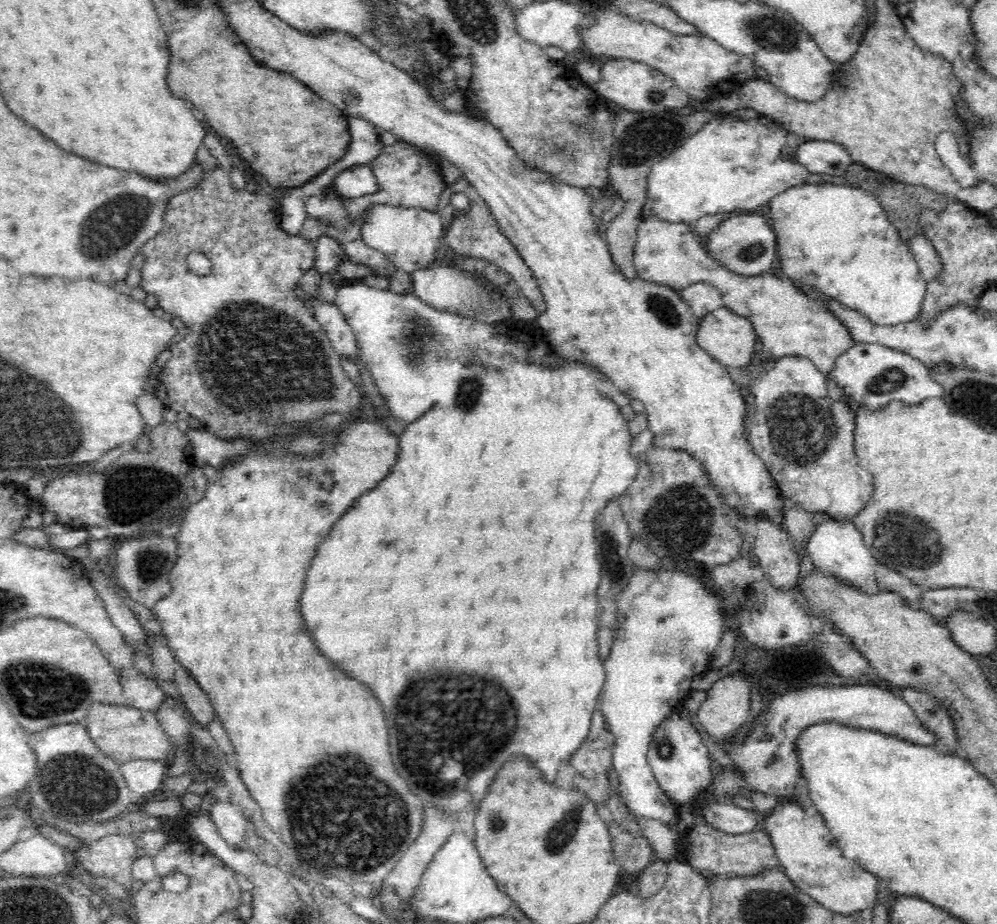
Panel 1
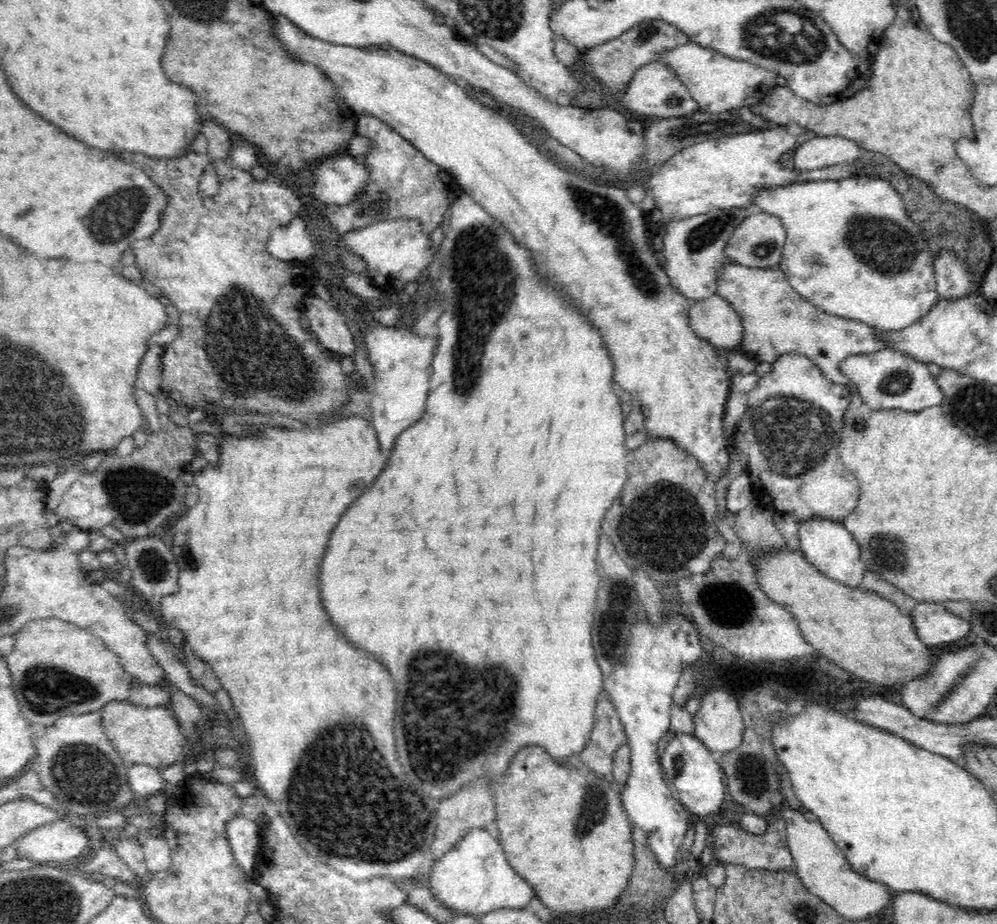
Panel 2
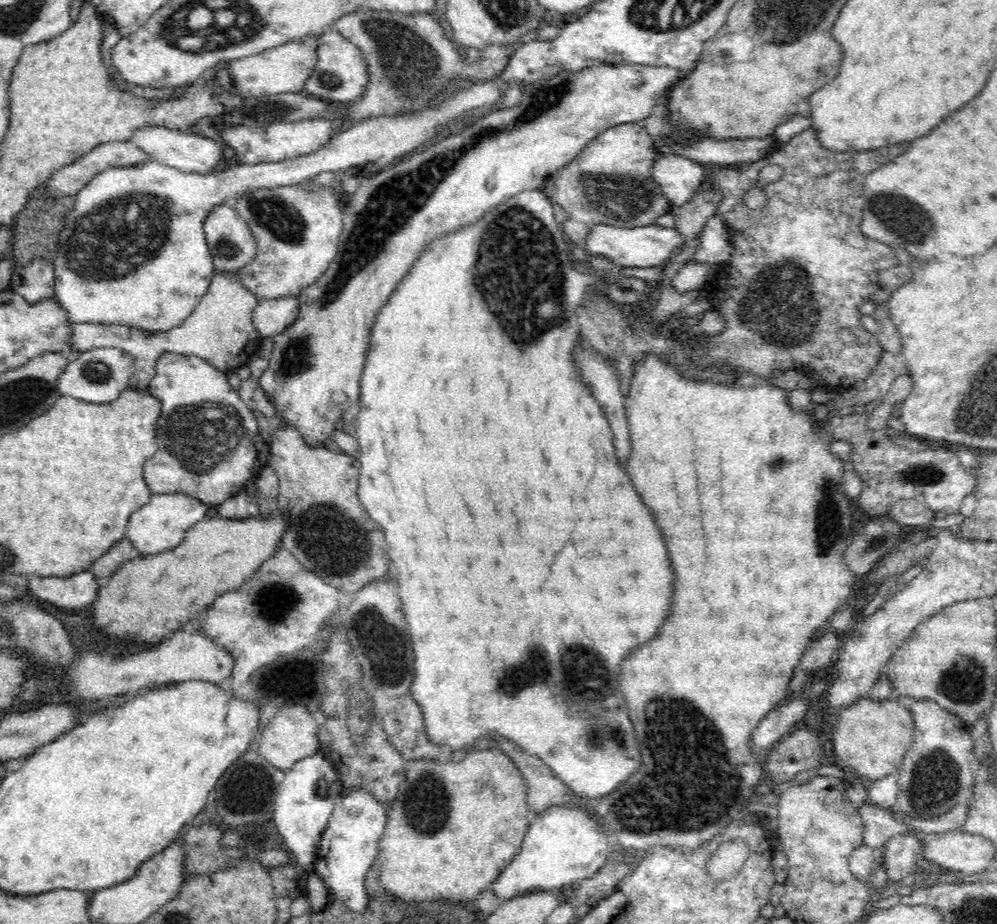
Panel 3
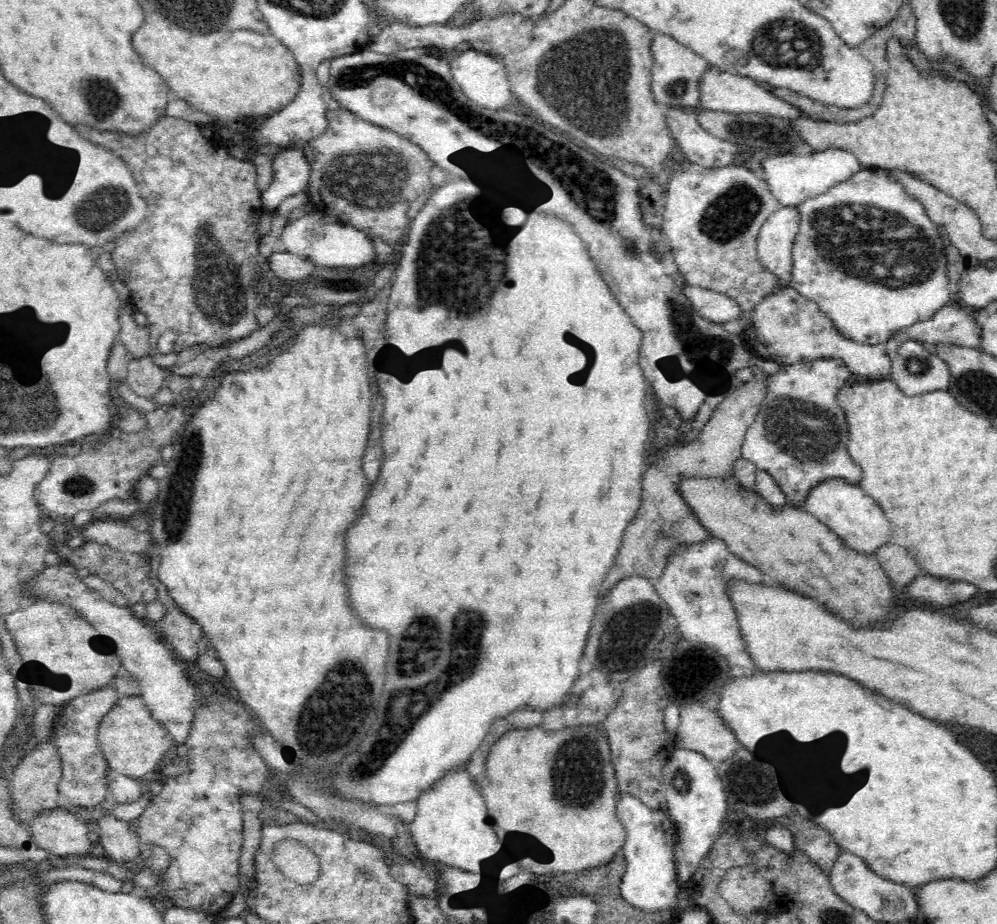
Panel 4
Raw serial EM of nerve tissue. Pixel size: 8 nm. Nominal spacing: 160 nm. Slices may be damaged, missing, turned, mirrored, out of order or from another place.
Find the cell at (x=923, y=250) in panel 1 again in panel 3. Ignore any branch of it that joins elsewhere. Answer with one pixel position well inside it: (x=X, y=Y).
(x=36, y=283)

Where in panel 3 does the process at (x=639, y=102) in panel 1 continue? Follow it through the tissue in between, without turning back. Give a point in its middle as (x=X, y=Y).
(x=341, y=70)

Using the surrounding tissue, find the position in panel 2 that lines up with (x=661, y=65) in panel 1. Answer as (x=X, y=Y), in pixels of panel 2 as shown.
(x=672, y=74)

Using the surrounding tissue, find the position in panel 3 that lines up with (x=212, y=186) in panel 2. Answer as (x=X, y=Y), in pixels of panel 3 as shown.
(x=791, y=191)

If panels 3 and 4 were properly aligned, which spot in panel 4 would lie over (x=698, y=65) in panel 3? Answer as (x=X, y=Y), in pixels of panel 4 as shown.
(x=280, y=51)

